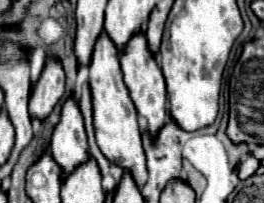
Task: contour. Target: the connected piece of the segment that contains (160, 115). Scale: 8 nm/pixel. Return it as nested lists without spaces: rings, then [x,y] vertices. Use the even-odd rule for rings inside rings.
[[[143,33],[135,35],[127,49],[123,51],[121,55],[121,69],[123,69],[123,81],[127,85],[127,91],[129,91],[129,97],[137,109],[137,113],[141,117],[147,119],[147,133],[151,137],[157,135],[157,131],[169,123],[169,113],[167,113],[167,93],[165,93],[165,79],[161,75],[161,69],[157,65],[157,59],[149,53],[147,49],[147,41],[143,37]]]

